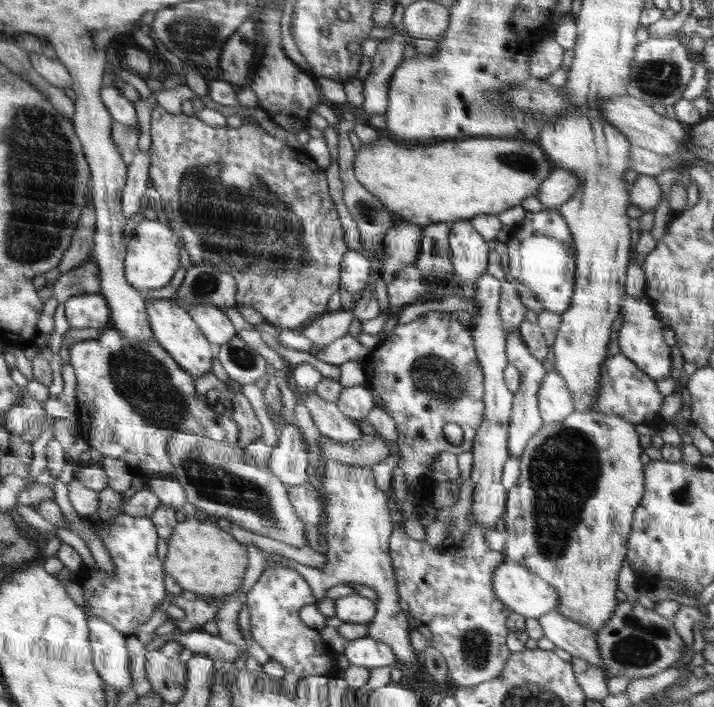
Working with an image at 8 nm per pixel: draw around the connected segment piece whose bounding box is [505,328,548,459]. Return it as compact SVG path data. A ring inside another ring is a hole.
M512 328L511 333L507 336L506 358L507 364L515 366L521 374L521 381L518 390L513 393L513 407L511 410L509 434L508 434L508 455L511 458L518 459L524 453L528 440L542 428L544 422L540 416L537 405L537 394L540 383L546 374L548 364L539 361L530 354L528 347L522 342L521 334L517 329Z

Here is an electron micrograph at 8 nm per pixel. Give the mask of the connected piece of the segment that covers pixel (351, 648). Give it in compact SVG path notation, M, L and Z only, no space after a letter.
M366 636L346 644L345 655L354 666L378 668L378 666L395 666L397 660L392 649L375 638Z

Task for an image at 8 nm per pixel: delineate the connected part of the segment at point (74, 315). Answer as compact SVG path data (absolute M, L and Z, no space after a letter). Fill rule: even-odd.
M101 293L70 297L65 302L65 316L74 328L108 328L110 309Z

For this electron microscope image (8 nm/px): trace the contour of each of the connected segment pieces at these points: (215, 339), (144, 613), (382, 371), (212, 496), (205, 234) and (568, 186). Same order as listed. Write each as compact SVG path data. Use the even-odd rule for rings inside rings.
M199 304L189 306L187 311L211 344L220 346L228 342L230 337L237 336L234 325L232 325L230 319L220 311L220 308L211 304Z
M119 515L106 522L85 518L85 522L102 538L115 569L110 577L95 564L94 569L85 566L78 574L76 581L83 588L85 598L84 612L88 609L91 615L102 617L126 637L136 636L134 629L148 621L166 597L163 566L156 555L159 538L156 527L146 516Z
M430 311L408 324L397 324L384 341L362 361L366 383L374 388L384 402L386 412L394 419L398 440L393 445L393 453L398 458L398 467L408 482L414 482L420 474L428 472L436 462L436 456L444 453L454 455L471 452L474 438L484 416L483 370L477 359L471 331L454 314ZM454 422L464 431L460 444L450 444L444 435L444 426Z
M176 431L168 437L166 443L168 458L174 466L173 478L182 485L186 500L196 509L204 511L207 515L217 516L238 524L256 534L273 538L278 542L290 546L307 546L305 524L296 516L294 508L288 499L287 488L270 472L269 468L258 468L243 458L243 450L226 442L208 440L204 436L193 433Z
M160 105L152 110L150 121L151 136L151 165L149 168L149 179L152 180L156 192L160 194L162 210L168 218L170 227L180 237L182 247L188 251L193 265L210 263L222 272L231 274L237 282L237 293L235 301L237 304L245 304L255 308L273 326L300 330L311 320L328 312L328 299L334 292L339 291L341 286L341 260L344 253L349 249L344 242L345 231L340 224L338 211L334 203L329 199L328 185L326 182L325 169L320 167L312 155L306 150L300 150L285 145L279 139L272 137L266 129L254 121L253 118L243 119L242 126L238 128L225 126L211 126L187 114L168 113Z
M556 168L541 182L537 198L546 208L558 209L579 185L578 177L567 168Z

